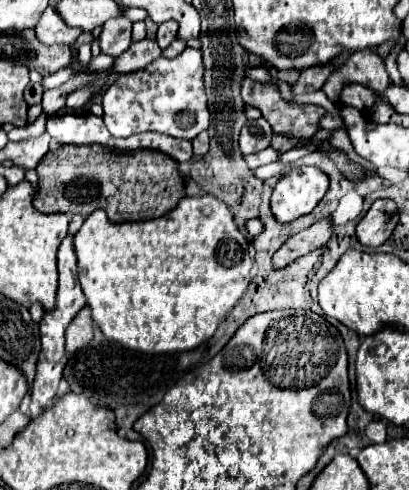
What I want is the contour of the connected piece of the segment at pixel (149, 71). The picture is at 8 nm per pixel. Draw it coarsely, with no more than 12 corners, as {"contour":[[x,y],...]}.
{"contour":[[201,52],[157,58],[103,94],[113,136],[209,128]]}

